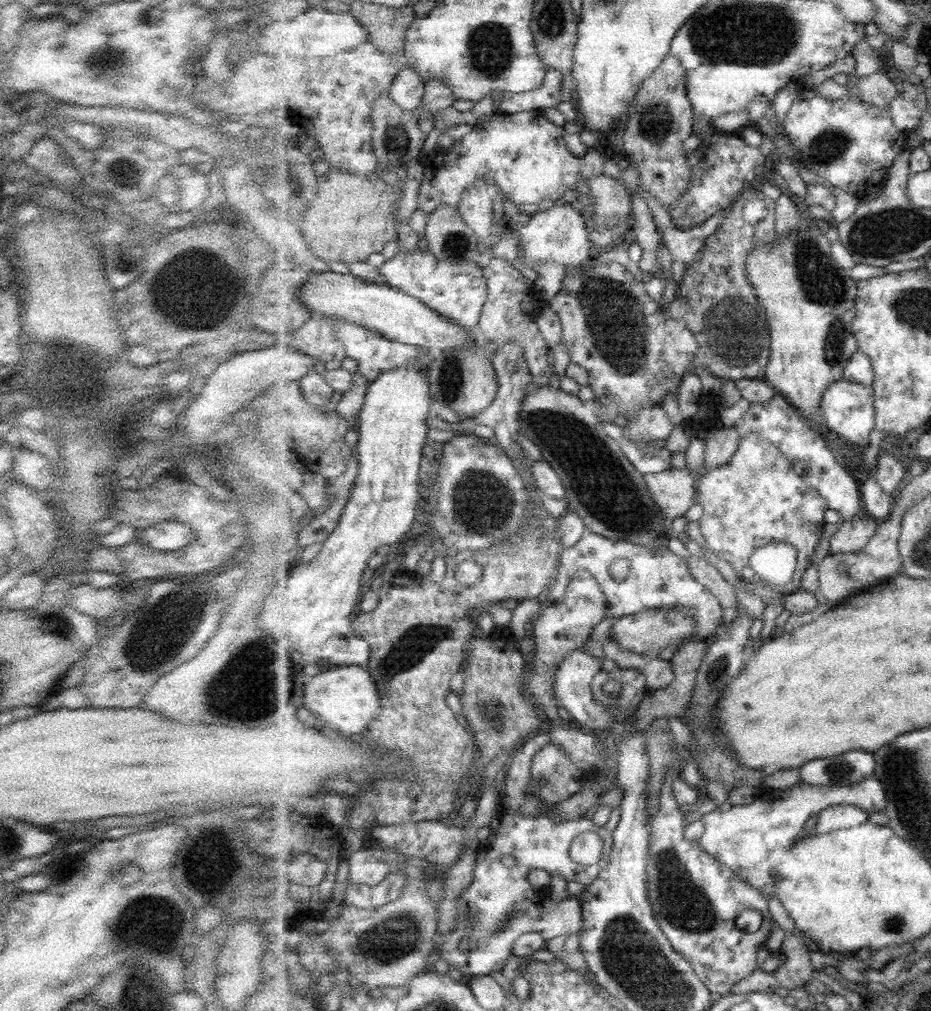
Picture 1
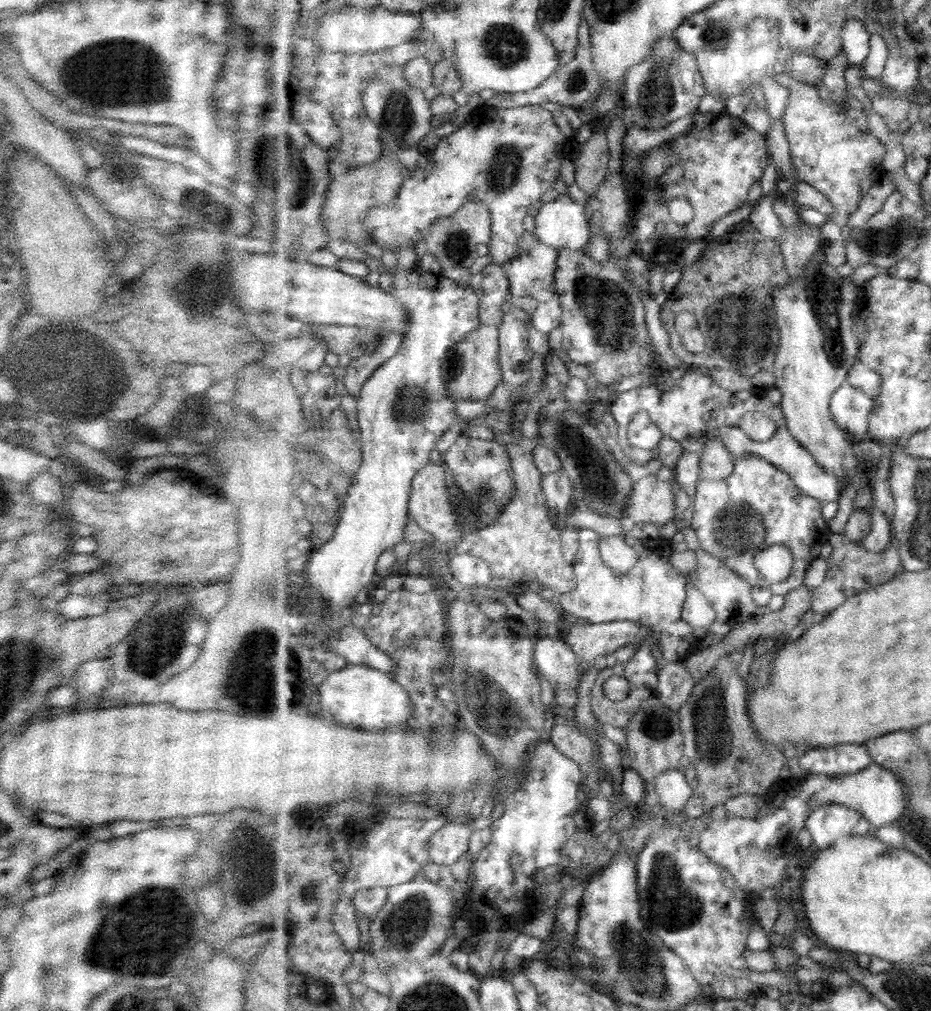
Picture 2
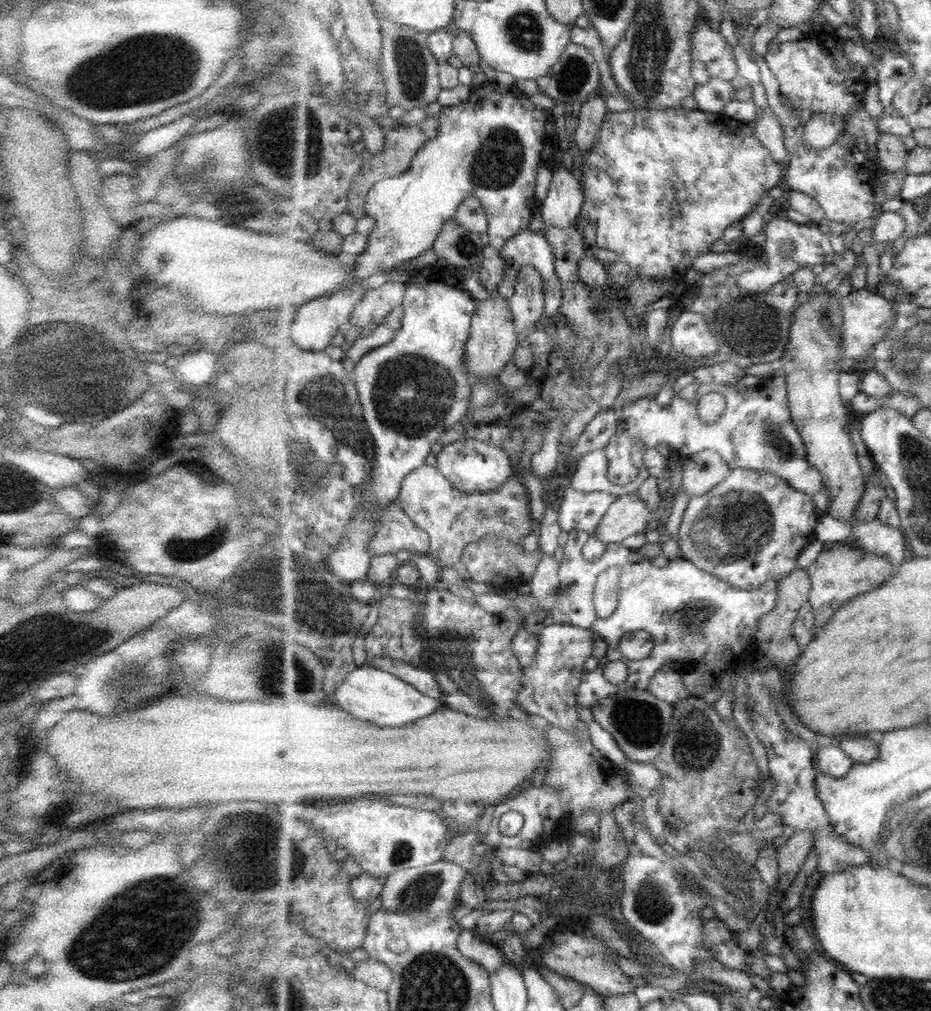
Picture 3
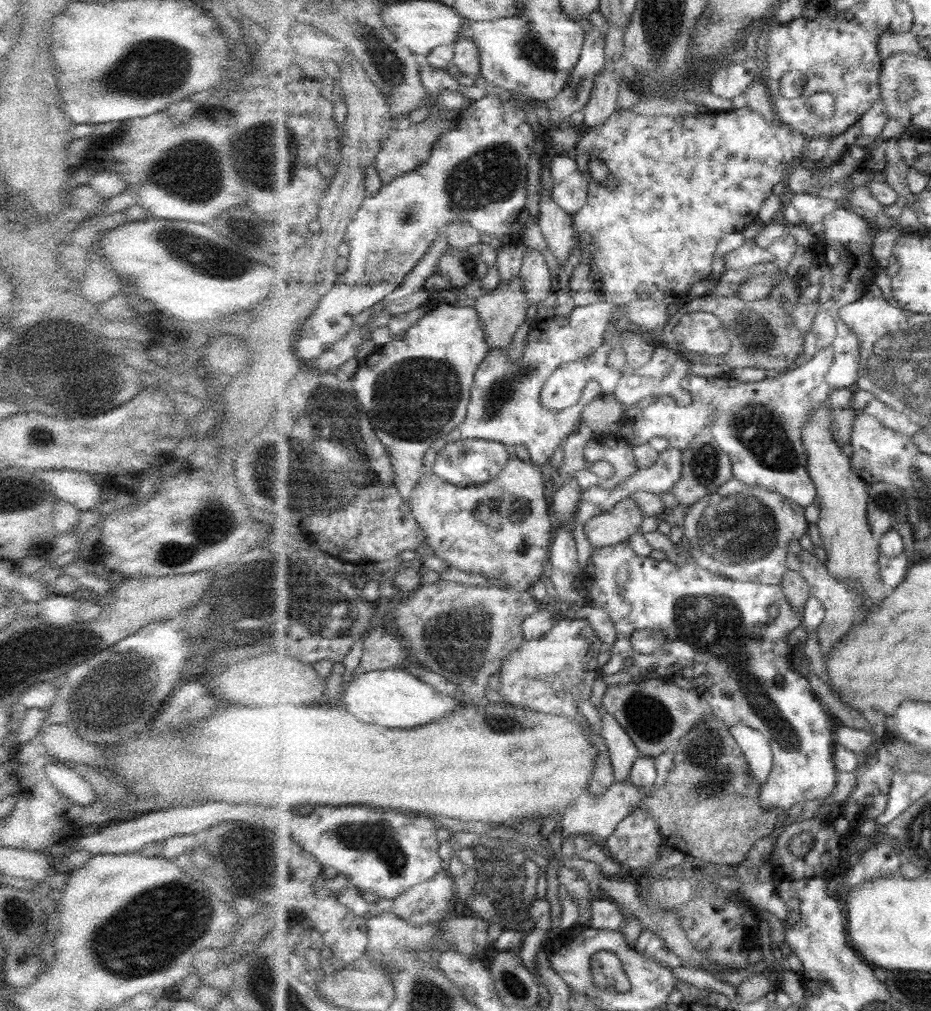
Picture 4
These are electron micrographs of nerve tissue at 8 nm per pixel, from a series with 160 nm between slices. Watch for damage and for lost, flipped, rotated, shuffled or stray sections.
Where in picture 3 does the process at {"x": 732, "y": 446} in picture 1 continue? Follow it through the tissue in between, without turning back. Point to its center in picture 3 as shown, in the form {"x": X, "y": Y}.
{"x": 703, "y": 472}

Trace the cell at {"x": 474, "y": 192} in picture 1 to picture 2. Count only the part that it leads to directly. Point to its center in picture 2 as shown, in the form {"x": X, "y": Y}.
{"x": 474, "y": 218}

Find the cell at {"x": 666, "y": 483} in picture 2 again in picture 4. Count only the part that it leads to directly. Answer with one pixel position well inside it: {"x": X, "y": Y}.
{"x": 624, "y": 520}

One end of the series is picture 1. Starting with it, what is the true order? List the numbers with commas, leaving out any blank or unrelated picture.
1, 2, 3, 4

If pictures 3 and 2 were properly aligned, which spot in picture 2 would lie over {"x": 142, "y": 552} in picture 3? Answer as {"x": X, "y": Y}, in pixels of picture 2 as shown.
{"x": 130, "y": 561}

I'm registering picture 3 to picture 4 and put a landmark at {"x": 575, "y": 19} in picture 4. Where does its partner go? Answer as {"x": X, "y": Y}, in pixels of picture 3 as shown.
{"x": 569, "y": 10}

